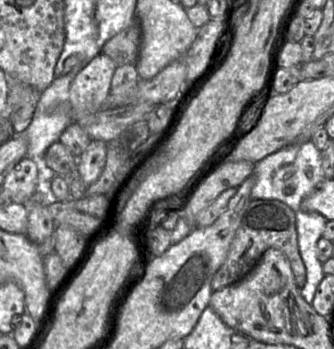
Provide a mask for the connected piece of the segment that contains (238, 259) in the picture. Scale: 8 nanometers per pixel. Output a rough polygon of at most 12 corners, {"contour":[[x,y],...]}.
{"contour":[[252,200],[212,279],[220,290],[243,279],[269,248],[306,282],[295,213]]}

